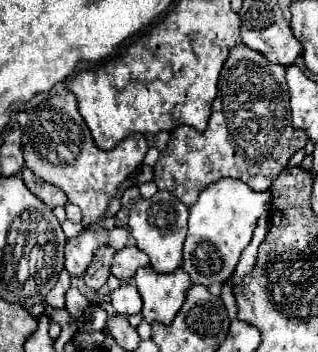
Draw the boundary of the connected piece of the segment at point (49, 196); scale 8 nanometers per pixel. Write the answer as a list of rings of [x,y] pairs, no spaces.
[[[27,166],[21,168],[21,178],[23,178],[23,182],[27,184],[27,188],[29,188],[37,198],[41,198],[49,208],[65,206],[65,204],[67,204],[67,196],[65,196],[57,186],[41,180],[41,178],[35,176]]]

